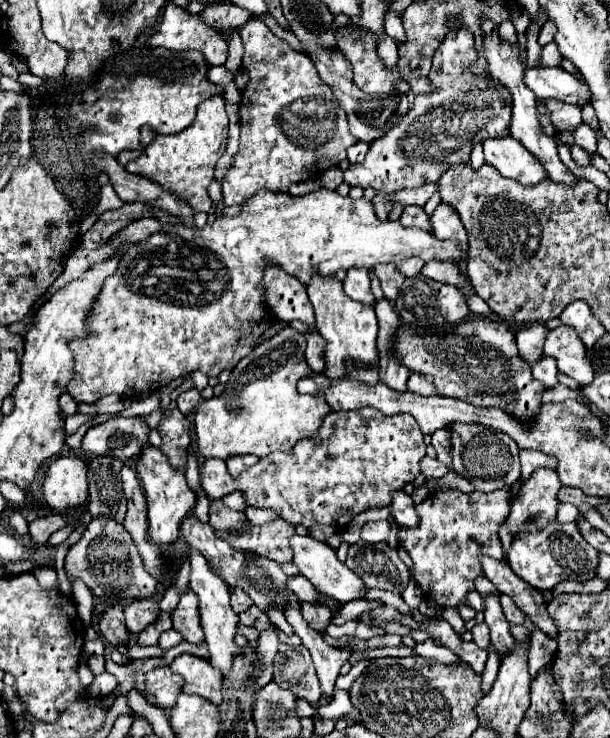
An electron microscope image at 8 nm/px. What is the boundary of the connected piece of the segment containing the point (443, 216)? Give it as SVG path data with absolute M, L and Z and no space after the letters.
M439 203L435 213L431 213L431 223L435 237L453 239L463 251L467 249L467 231L463 229L463 223L459 221L459 215L455 213L455 209L451 209L451 205Z

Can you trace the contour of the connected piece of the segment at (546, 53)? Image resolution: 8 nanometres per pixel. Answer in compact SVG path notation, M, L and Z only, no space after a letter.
M554 41L542 47L540 66L542 67L559 66L561 64L562 59L563 58Z

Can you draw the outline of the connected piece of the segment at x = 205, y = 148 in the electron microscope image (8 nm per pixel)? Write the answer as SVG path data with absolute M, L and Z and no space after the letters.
M221 97L207 99L197 107L197 119L193 121L193 125L183 129L179 135L155 137L151 145L147 145L147 149L135 161L129 161L125 165L125 169L129 173L143 175L159 183L169 193L175 193L181 201L187 201L191 209L209 211L211 197L207 193L207 187L213 181L213 171L219 157L225 153L227 137L229 137L227 127L229 127L229 121L227 121L223 99Z

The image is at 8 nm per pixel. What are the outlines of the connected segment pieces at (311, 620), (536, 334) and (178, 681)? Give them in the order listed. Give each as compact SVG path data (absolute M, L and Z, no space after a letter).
M301 603L301 611L303 611L303 619L307 619L307 623L311 625L311 629L325 633L325 629L329 627L333 613L329 607L325 605L309 605L309 603Z
M525 325L519 333L517 333L517 347L521 357L533 365L541 353L543 353L543 341L547 337L547 325Z
M157 667L147 673L147 693L155 695L157 705L171 709L183 689L183 677L175 675L169 667Z

